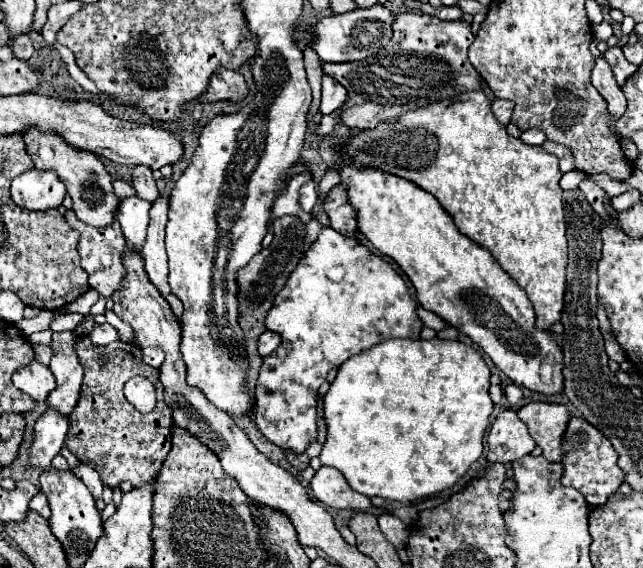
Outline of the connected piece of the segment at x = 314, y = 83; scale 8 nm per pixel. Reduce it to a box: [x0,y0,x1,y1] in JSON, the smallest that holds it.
[304,46,322,112]

